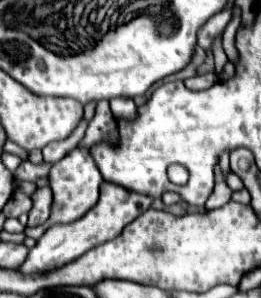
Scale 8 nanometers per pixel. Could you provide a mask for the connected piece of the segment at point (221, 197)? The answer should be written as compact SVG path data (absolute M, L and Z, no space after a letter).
M216 167L216 187L214 187L214 193L210 195L208 199L208 209L218 209L222 205L226 205L230 201L230 187L222 181L222 175L220 175L220 167Z

